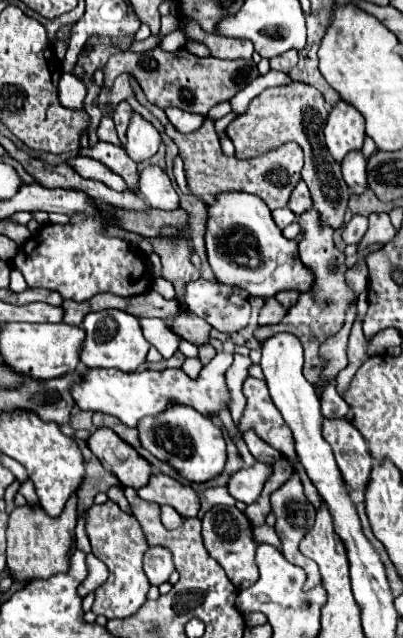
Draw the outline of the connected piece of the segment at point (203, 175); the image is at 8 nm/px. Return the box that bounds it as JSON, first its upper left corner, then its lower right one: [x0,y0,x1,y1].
[129,75,303,210]

